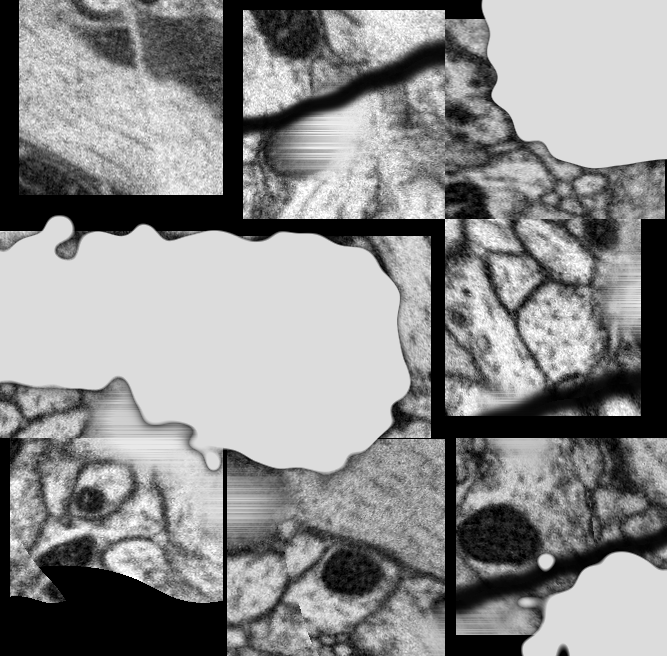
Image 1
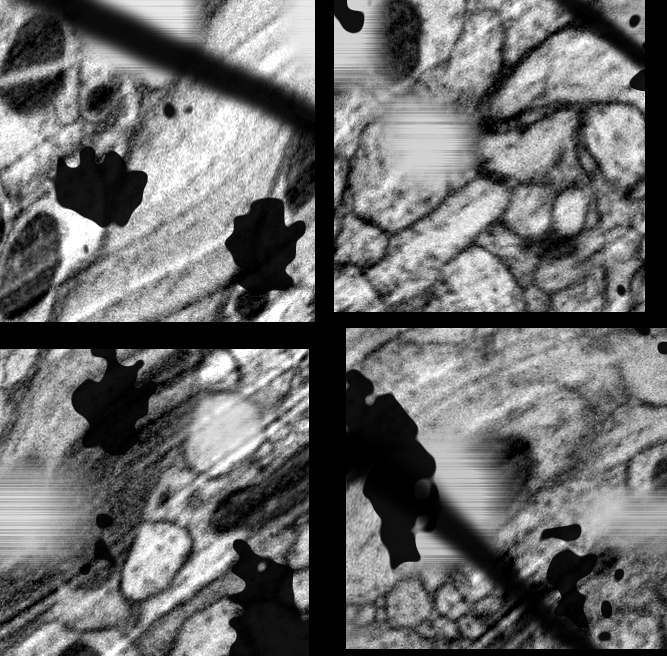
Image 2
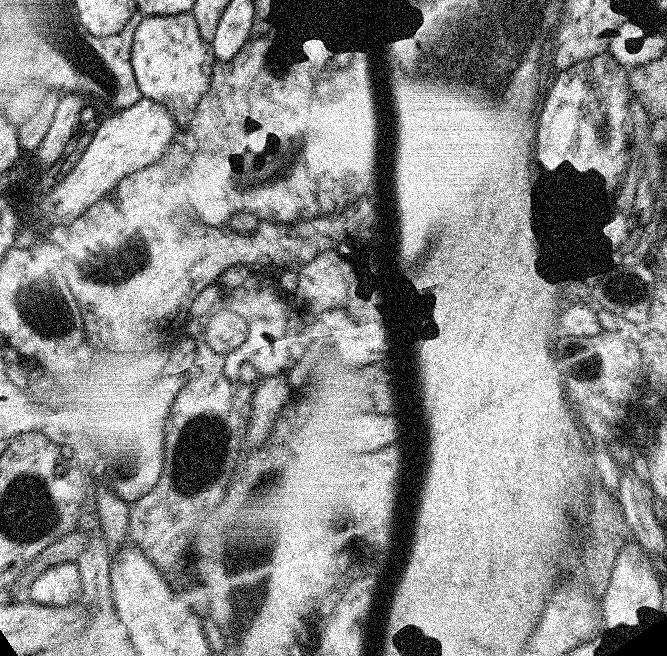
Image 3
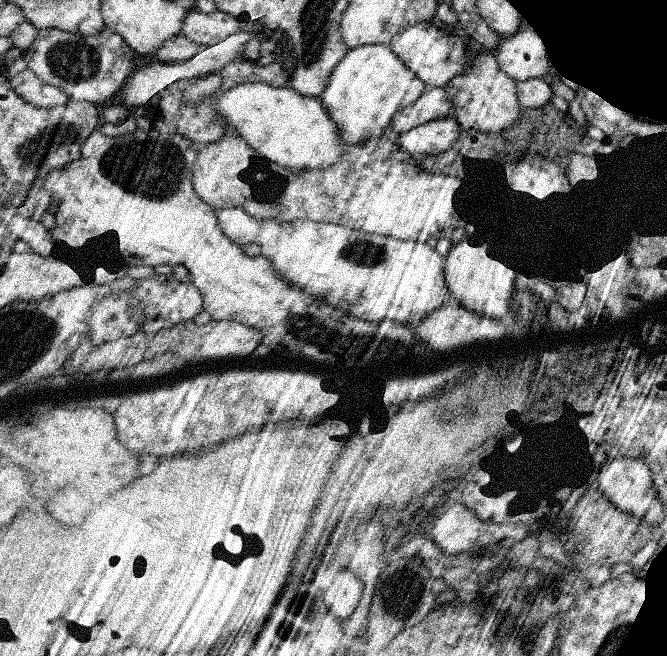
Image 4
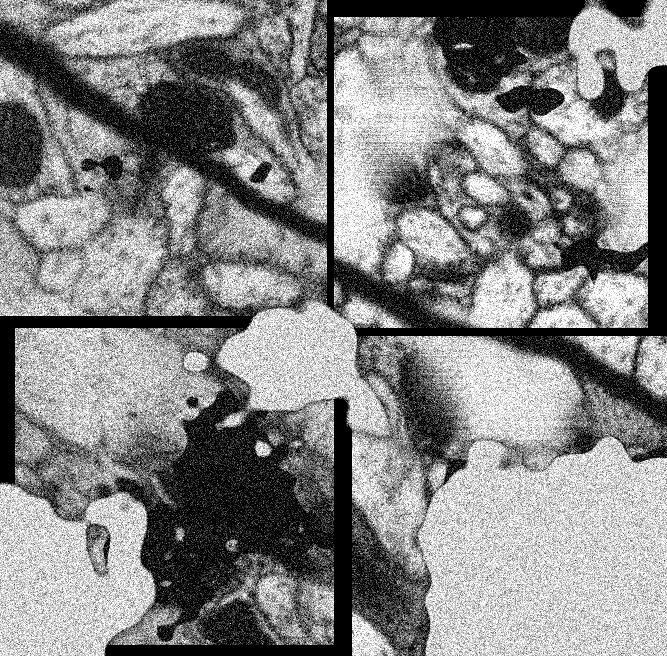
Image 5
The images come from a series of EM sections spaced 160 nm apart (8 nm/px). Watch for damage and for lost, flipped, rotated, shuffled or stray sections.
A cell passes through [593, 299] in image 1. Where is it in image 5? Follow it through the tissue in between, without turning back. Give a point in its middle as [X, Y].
[607, 342]

